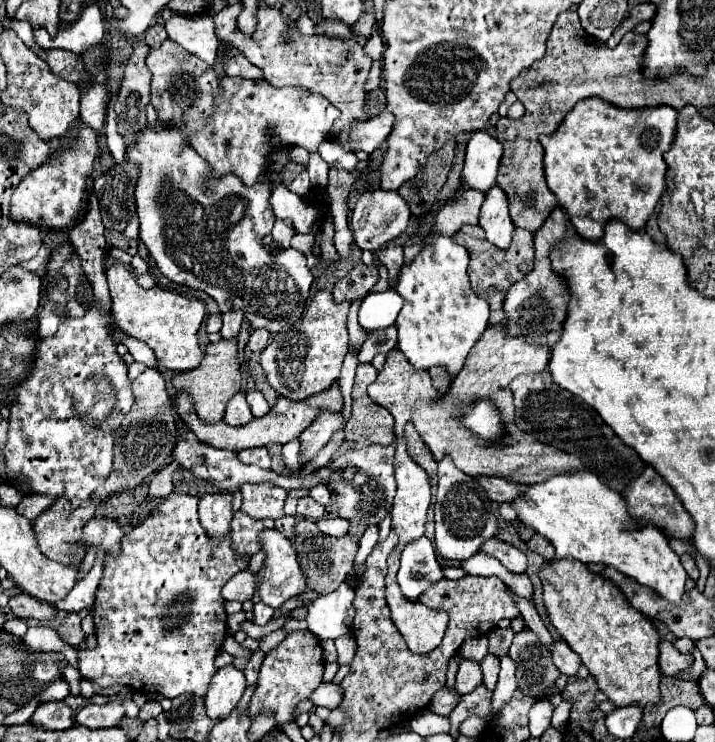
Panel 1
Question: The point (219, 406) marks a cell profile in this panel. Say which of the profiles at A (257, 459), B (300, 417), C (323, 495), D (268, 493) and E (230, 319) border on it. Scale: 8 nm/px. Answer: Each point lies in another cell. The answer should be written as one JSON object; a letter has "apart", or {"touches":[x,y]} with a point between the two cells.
{"A":"apart","B":{"touches":[196,411]},"C":"apart","D":"apart","E":{"touches":[229,338]}}

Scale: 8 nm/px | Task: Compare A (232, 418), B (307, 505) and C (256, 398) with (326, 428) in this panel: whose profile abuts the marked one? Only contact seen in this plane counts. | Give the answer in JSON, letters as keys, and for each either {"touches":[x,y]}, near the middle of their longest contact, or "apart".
{"A":"apart","B":"apart","C":"apart"}

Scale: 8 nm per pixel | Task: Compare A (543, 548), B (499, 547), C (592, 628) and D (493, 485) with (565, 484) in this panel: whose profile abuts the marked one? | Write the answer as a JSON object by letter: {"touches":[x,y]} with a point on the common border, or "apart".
{"A":{"touches":[549,541]},"B":"apart","C":{"touches":[572,558]},"D":{"touches":[518,495]}}

